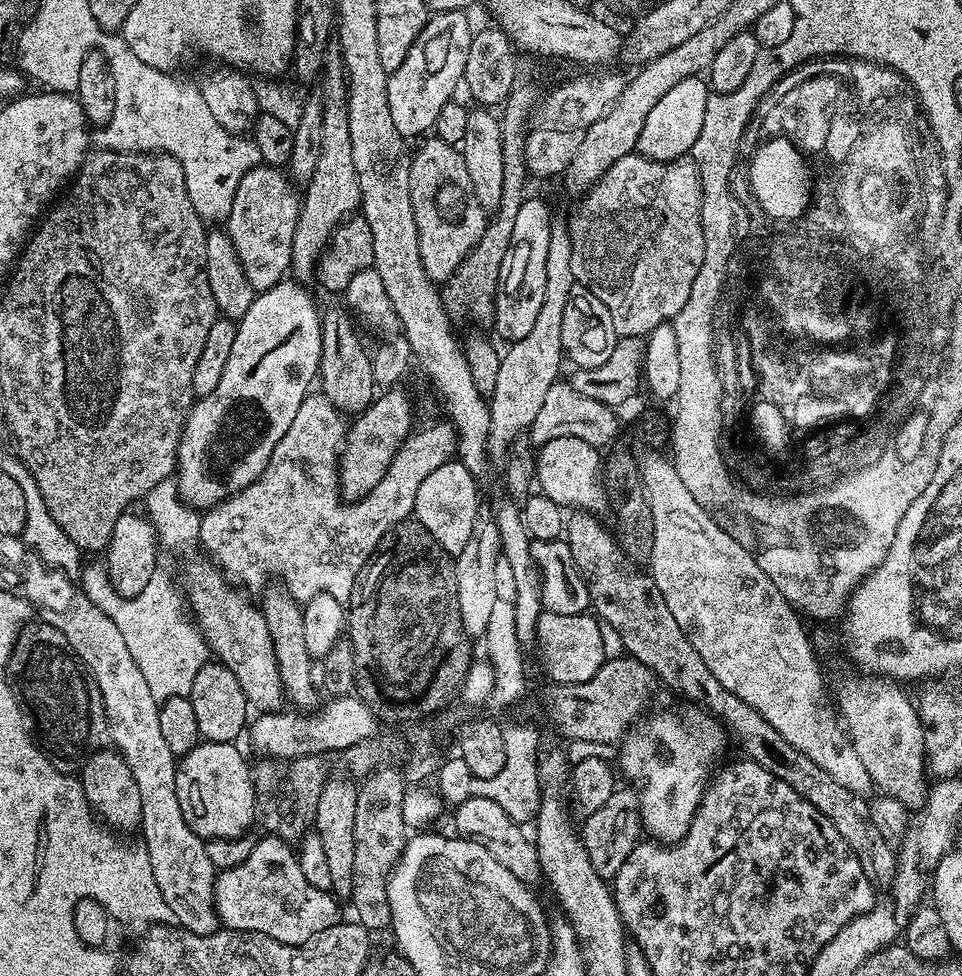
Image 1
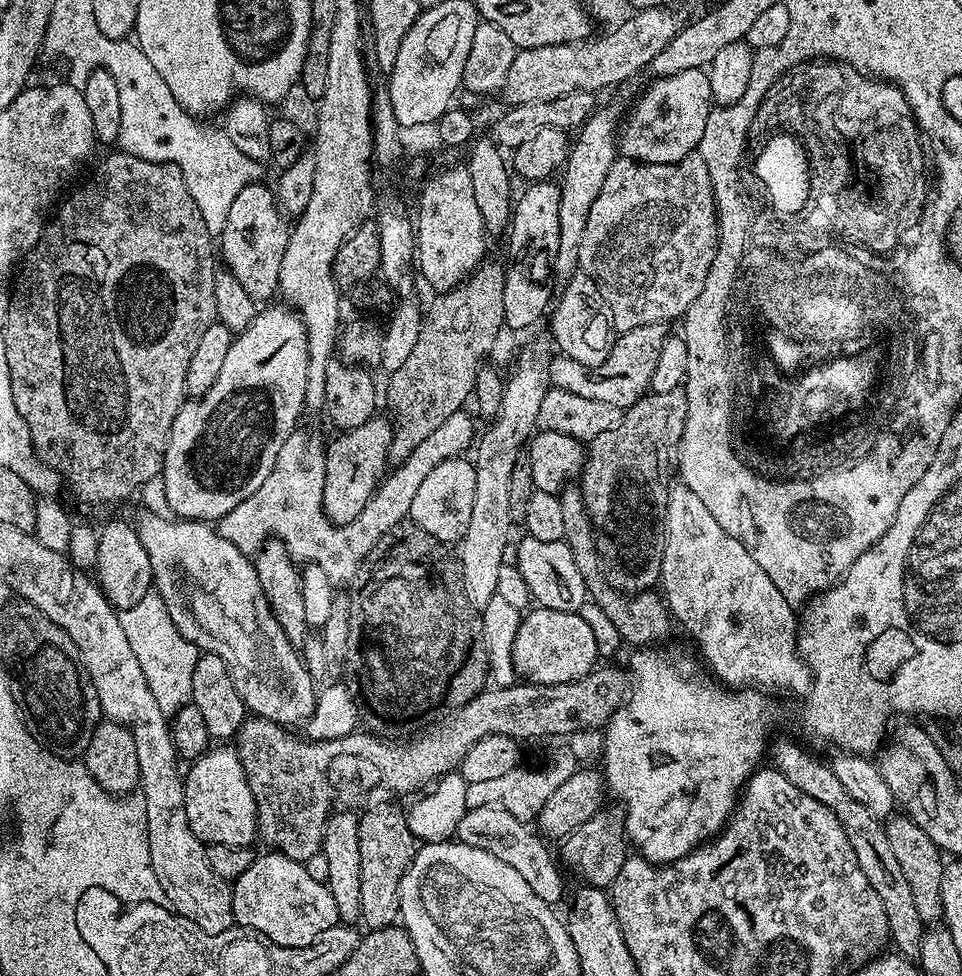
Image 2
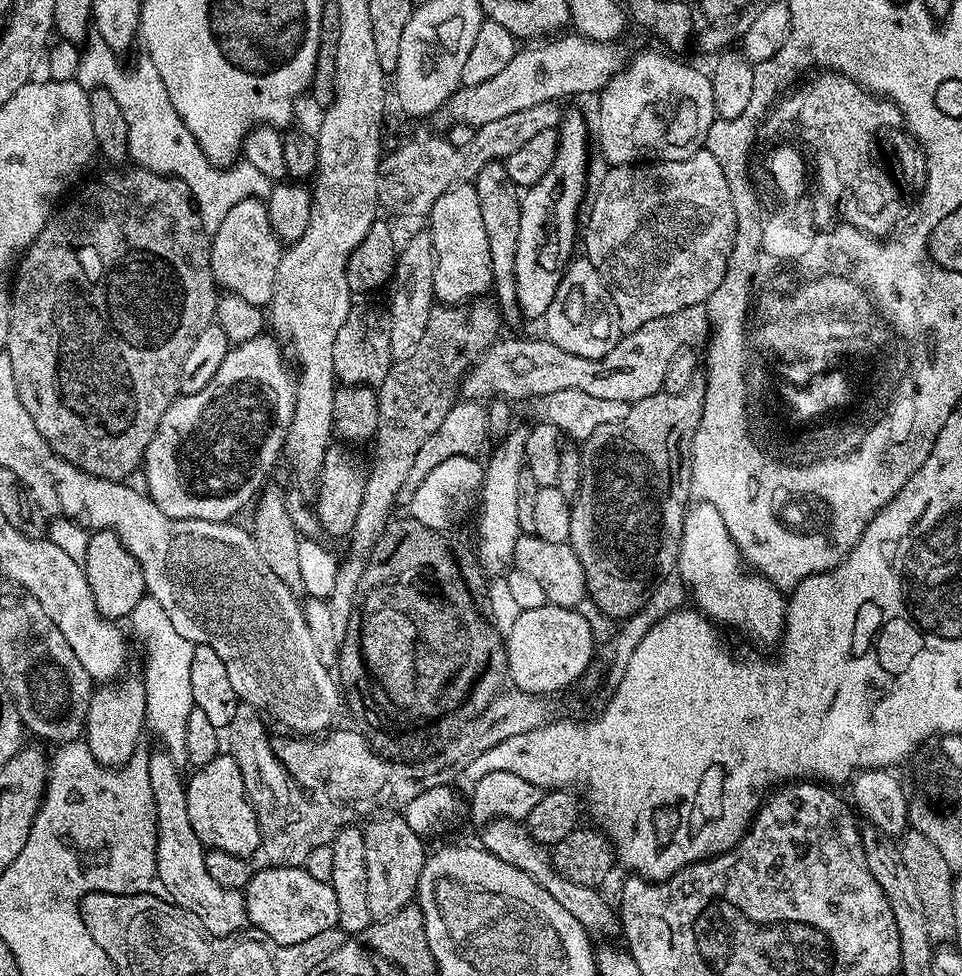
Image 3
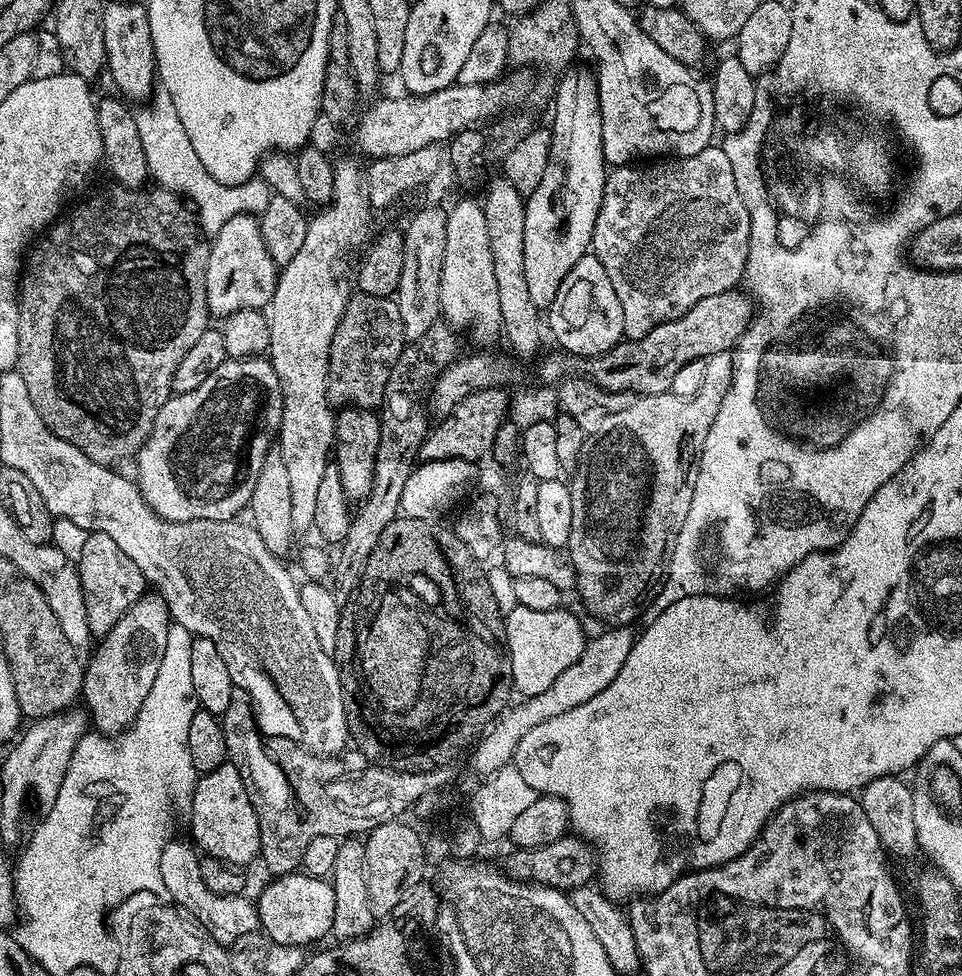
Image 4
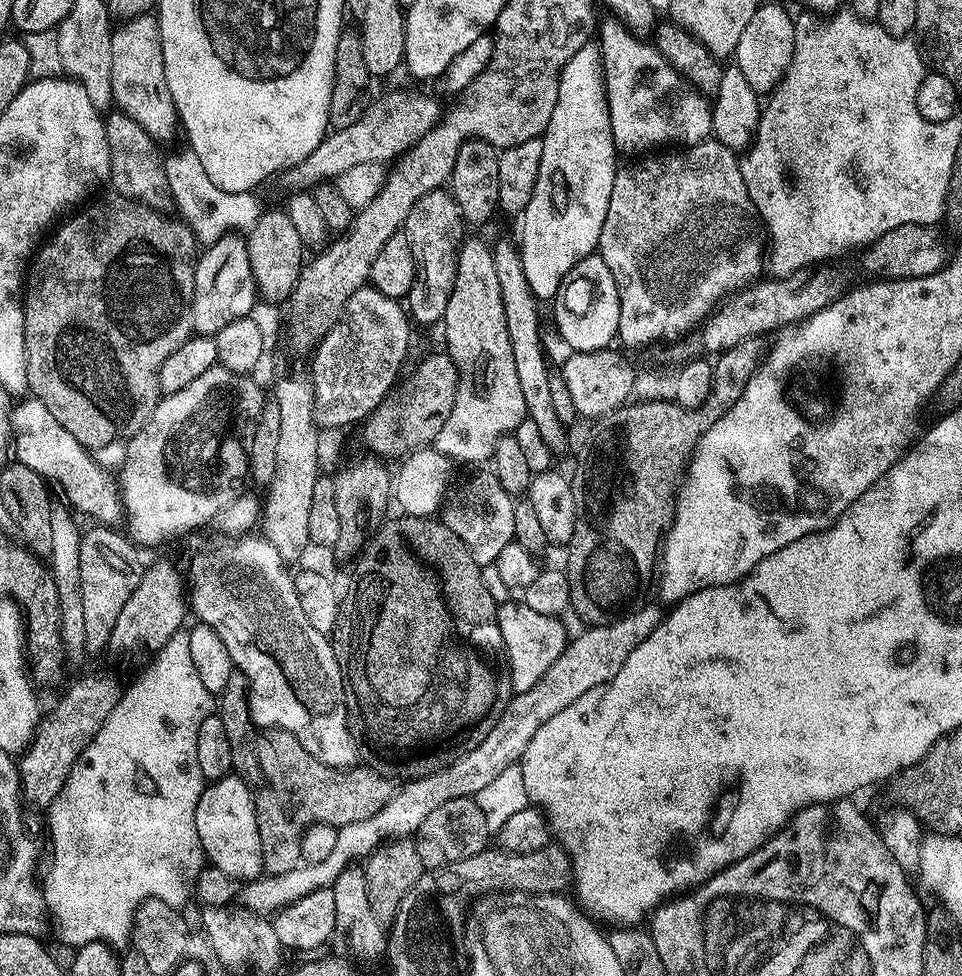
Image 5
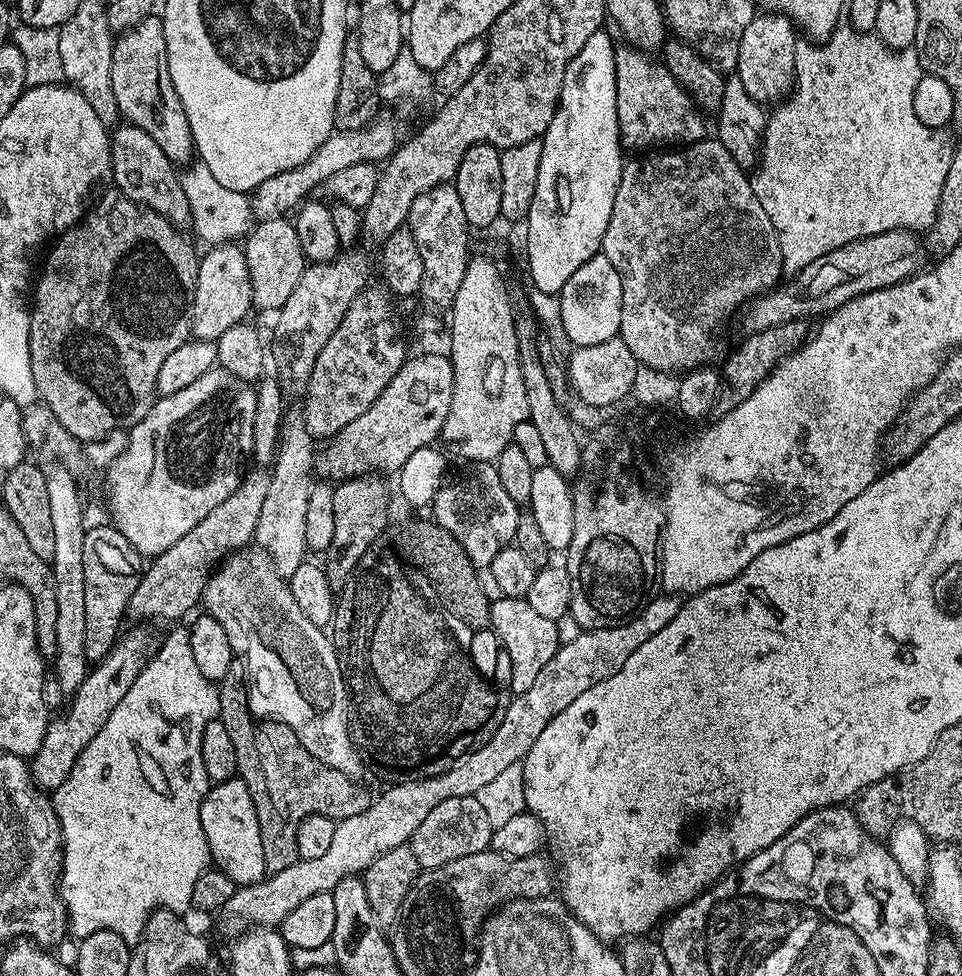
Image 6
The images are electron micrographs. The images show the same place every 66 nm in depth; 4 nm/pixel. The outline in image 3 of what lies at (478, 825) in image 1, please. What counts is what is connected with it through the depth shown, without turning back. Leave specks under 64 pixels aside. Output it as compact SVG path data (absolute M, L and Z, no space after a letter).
M492 820L483 825L479 831L479 847L490 854L494 854L494 858L502 858L502 862L528 874L534 882L538 882L538 886L542 886L542 890L546 890L546 894L550 894L550 898L555 898L568 913L574 914L574 918L578 918L578 922L589 934L596 934L600 928L604 938L612 938L608 936L617 935L620 932L617 909L613 905L611 908L599 896L601 893L597 889L590 886L578 886L578 882L570 882L570 878L558 874L558 870L552 865L549 849L534 838L530 838L530 834L523 823L515 820Z

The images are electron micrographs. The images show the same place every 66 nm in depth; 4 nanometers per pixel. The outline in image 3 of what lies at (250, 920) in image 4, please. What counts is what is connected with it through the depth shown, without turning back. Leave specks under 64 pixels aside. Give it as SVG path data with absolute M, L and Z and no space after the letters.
M159 751L147 757L156 811L156 878L173 904L182 905L197 914L209 935L236 936L241 931L239 928L248 924L244 893L239 889L219 886L210 874L206 874L206 849L198 834L194 834L194 826L190 826L190 810L186 810L185 777L180 777L180 766L167 751Z

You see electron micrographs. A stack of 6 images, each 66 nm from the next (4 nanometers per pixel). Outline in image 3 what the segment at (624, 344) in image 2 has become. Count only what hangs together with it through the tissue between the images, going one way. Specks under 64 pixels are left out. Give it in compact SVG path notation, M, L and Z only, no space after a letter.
M695 304L686 310L678 310L678 314L666 314L662 318L654 318L654 322L646 322L646 326L638 326L638 330L621 335L620 341L602 358L582 358L578 354L570 354L570 350L562 350L562 346L554 346L547 338L541 340L504 340L498 338L480 355L464 379L460 381L459 395L465 401L483 401L487 398L499 398L509 402L528 400L531 396L546 398L550 394L558 394L558 390L582 390L582 394L591 394L593 398L602 398L610 402L626 402L630 406L637 404L642 398L650 398L664 387L666 370L678 352L691 349L692 344L703 345L710 335L708 311L704 304Z

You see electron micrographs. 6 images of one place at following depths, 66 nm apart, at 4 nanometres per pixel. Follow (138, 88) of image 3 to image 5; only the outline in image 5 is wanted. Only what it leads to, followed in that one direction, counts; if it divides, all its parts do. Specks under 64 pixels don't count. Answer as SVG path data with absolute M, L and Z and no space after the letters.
M190 150L176 152L173 156L165 155L164 173L168 183L171 203L176 203L175 211L183 220L201 245L207 246L218 242L233 230L250 230L258 222L262 205L255 200L252 192L227 192L214 182L210 182L210 174L202 170L202 162L198 162L198 154Z

